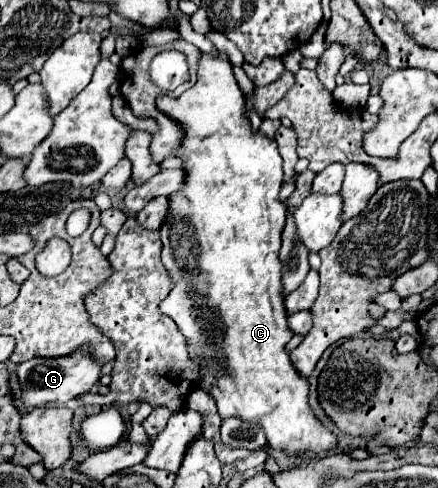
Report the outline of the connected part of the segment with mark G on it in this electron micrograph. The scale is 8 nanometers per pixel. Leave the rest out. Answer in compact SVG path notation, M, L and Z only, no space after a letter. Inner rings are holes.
M86 351L74 353L74 357L28 359L16 367L18 381L24 389L20 399L26 409L34 409L34 407L42 407L42 405L64 405L70 399L88 393L92 389L92 385L98 383L100 369L102 369L102 365L94 365L94 361L90 361L90 355Z

